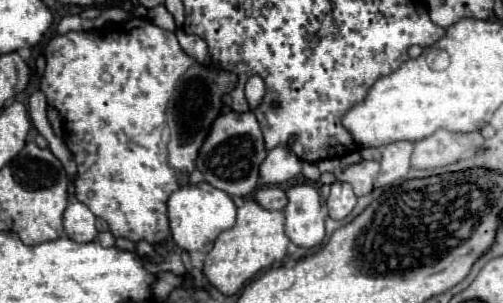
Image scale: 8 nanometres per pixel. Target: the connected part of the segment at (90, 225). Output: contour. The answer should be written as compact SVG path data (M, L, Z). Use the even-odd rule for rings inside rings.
M71 201L69 207L63 213L65 221L65 231L75 243L89 243L97 239L97 229L95 229L95 215L89 211L85 203Z

